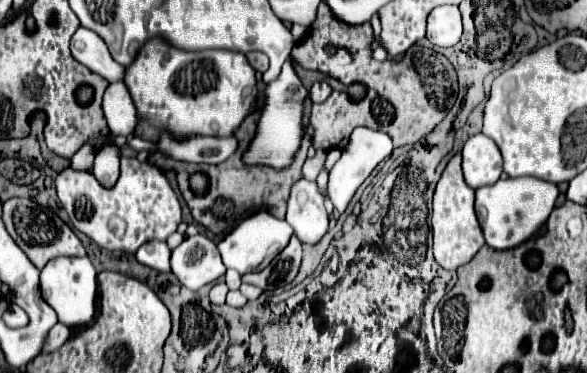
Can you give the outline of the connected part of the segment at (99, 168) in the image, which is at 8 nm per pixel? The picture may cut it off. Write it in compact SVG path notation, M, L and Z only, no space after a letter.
M103 145L95 151L93 161L93 175L103 187L113 187L113 183L119 177L119 159L121 159L121 147L117 145Z

